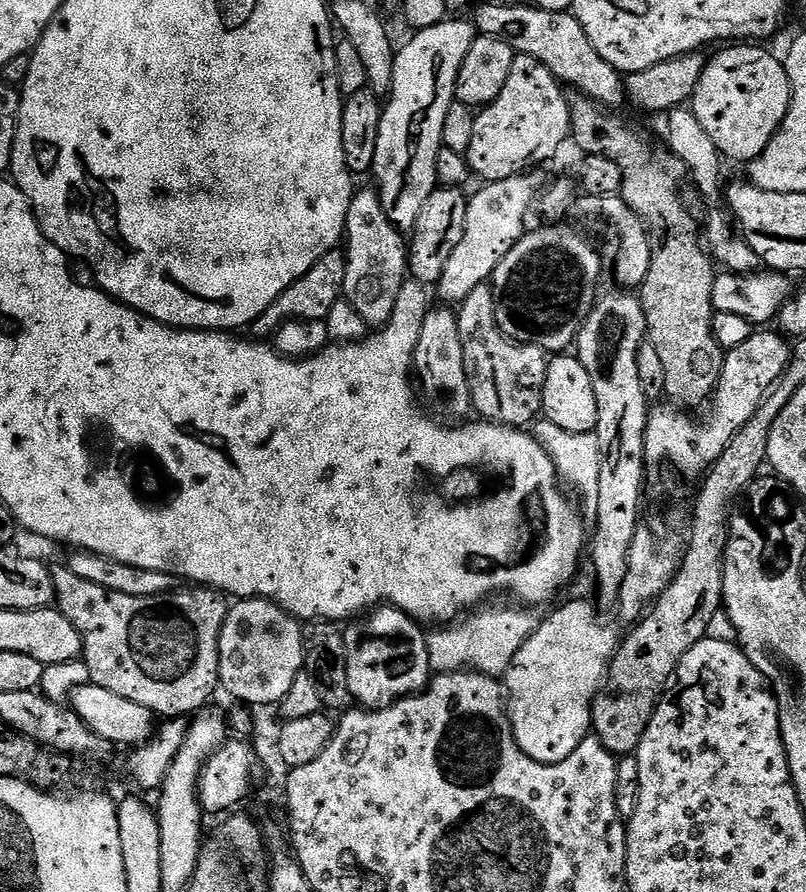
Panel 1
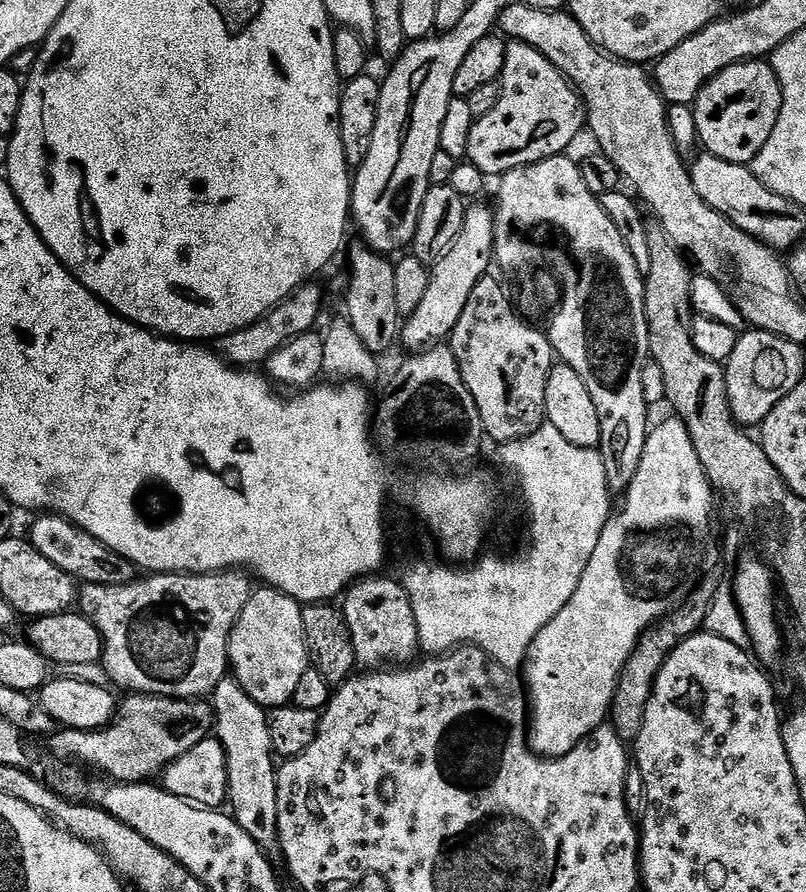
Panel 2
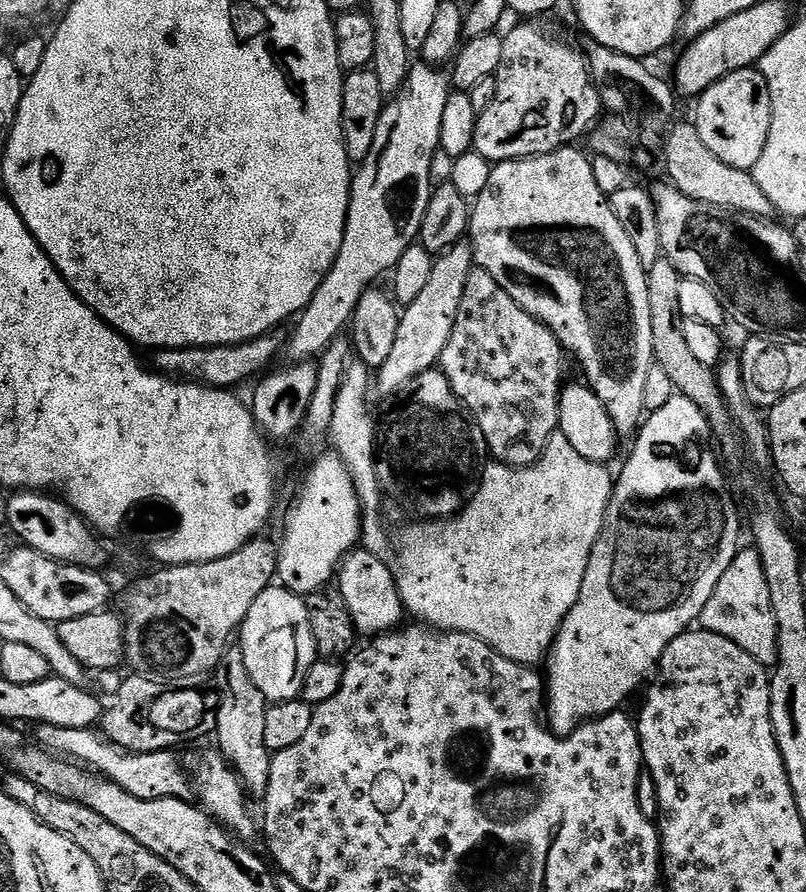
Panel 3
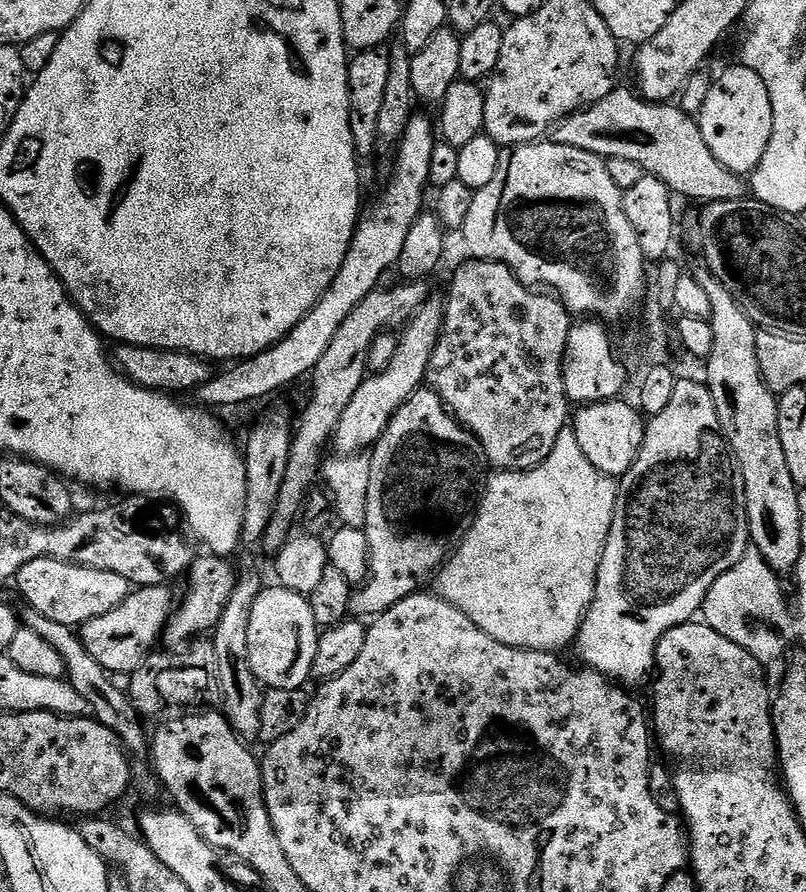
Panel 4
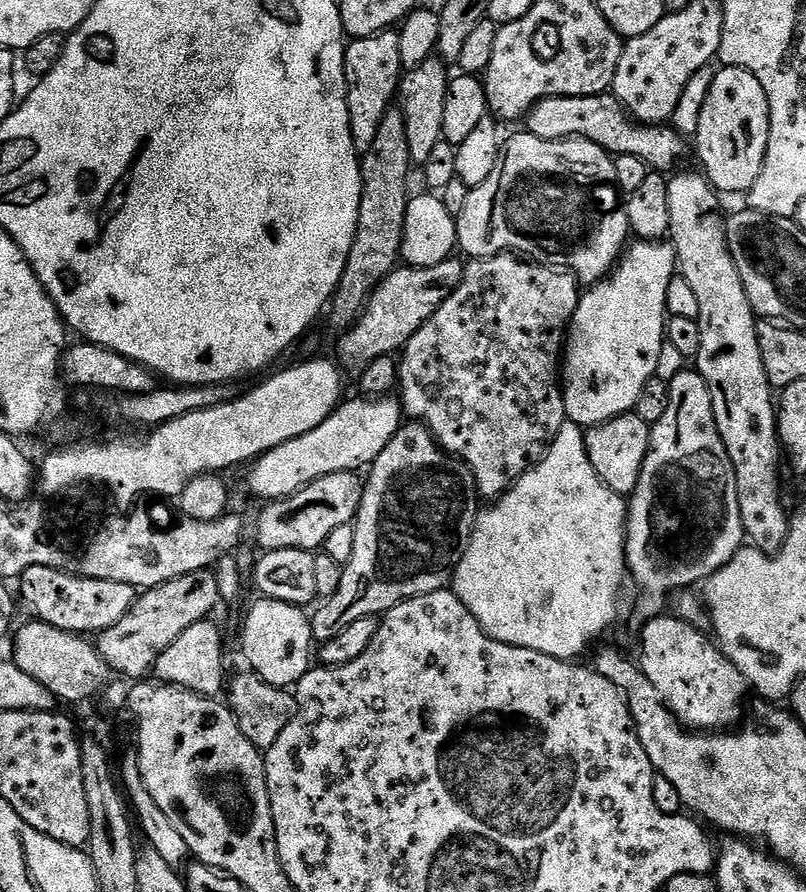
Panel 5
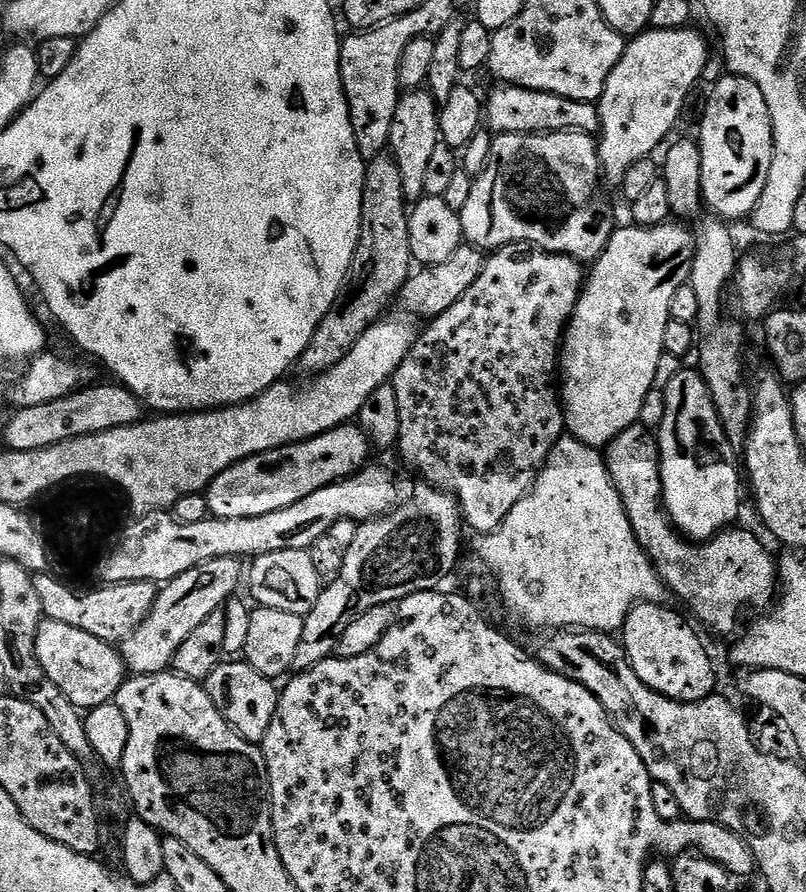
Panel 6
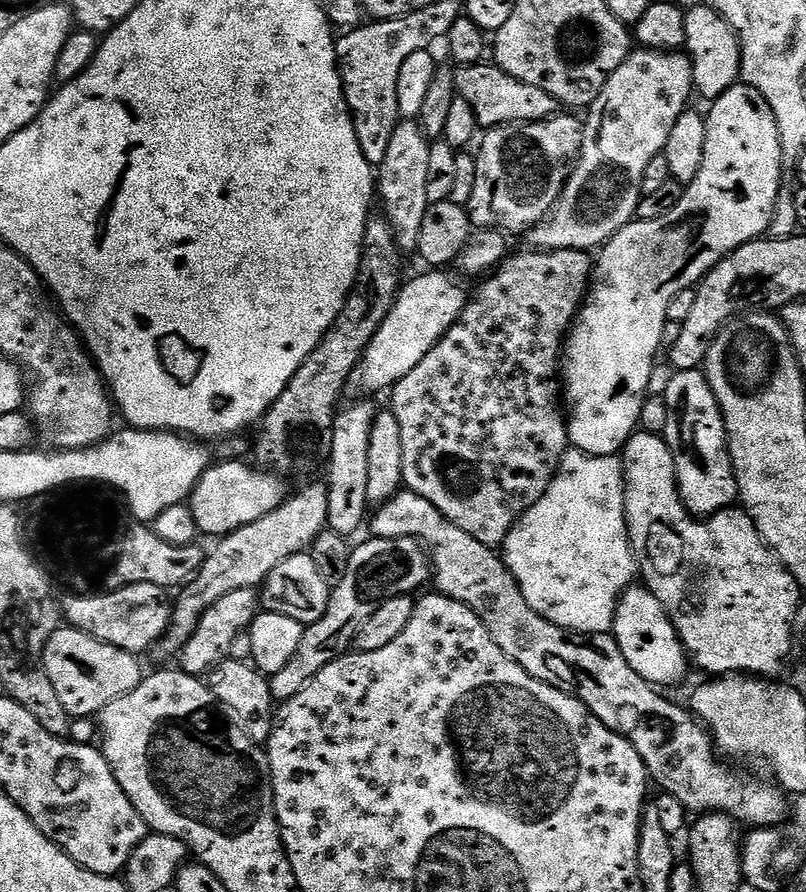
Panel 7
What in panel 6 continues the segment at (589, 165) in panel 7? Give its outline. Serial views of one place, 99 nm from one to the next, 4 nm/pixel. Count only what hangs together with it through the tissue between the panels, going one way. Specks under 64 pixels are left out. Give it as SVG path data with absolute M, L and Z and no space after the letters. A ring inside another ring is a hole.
M692 26L674 30L652 28L625 43L622 58L610 70L606 90L602 90L598 101L598 147L605 181L623 182L626 170L634 162L649 159L652 151L673 135L671 132L684 112L688 95L695 90L696 83L701 83L704 68L710 63L708 44L703 34L694 29Z

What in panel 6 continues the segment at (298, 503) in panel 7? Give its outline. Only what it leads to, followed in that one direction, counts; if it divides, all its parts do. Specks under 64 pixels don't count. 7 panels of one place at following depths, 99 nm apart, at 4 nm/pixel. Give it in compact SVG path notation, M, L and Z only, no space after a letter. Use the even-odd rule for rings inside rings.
M234 557L214 558L165 583L157 591L154 606L146 614L142 626L138 626L134 634L130 634L118 645L125 669L134 676L149 676L169 671L182 642L185 642L202 622L217 615L227 601L237 595L240 564L241 561Z

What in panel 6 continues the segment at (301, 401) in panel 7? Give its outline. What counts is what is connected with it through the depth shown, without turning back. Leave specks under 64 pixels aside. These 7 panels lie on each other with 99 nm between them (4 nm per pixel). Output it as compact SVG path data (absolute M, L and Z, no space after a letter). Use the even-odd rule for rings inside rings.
M385 154L367 161L364 170L362 194L362 222L358 234L358 246L354 250L354 262L348 271L348 282L342 299L318 322L310 346L301 354L298 368L308 374L329 372L350 350L354 342L370 330L379 320L385 319L392 299L399 297L404 284L414 271L410 250L410 201L402 190L402 173L391 155ZM385 311L385 312L384 312Z

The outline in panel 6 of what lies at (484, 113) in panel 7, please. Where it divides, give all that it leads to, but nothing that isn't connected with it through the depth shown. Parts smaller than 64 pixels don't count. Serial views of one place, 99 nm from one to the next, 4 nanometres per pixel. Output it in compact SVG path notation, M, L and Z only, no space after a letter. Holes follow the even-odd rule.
M503 82L495 85L489 96L486 96L486 124L493 128L493 133L503 134L534 134L535 132L586 132L589 134L599 133L600 110L595 103L586 100L575 100L574 98L562 98L558 94L550 94L542 90L530 90L522 86L505 84Z

